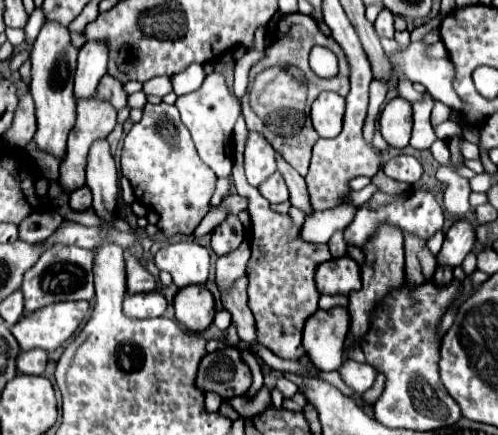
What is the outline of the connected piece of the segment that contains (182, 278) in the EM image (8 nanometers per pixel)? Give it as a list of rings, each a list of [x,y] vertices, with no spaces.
[[[191,240],[163,246],[153,256],[153,262],[159,270],[171,274],[177,288],[185,288],[189,284],[205,284],[209,276],[209,250]]]

